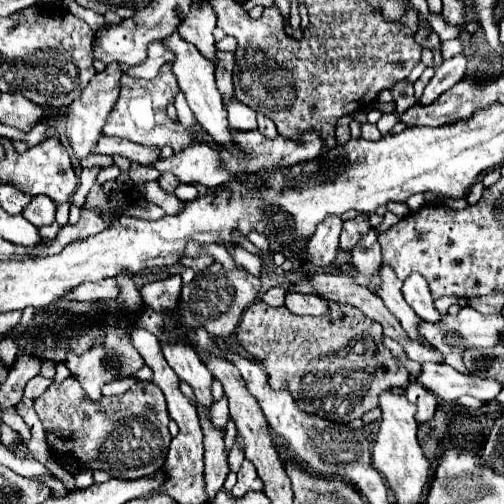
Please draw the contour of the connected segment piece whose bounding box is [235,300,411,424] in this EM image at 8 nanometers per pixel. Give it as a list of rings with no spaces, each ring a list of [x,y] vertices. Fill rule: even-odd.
[[[259,300],[243,312],[235,330],[235,338],[241,346],[265,364],[273,388],[289,384],[289,390],[305,412],[341,424],[377,408],[381,392],[403,390],[409,384],[411,374],[383,346],[381,336],[379,322],[367,318],[353,306],[337,302],[329,302],[329,314],[325,316],[297,316],[285,306],[271,308]],[[333,328],[349,332],[337,342]],[[351,346],[367,348],[361,354],[355,352],[351,358],[345,358],[345,350],[357,350]]]

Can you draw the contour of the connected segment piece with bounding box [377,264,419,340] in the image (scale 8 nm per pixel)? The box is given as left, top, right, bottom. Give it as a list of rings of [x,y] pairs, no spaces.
[[[383,264],[383,270],[381,270],[381,278],[383,278],[383,286],[381,286],[381,290],[377,290],[377,294],[383,298],[383,302],[389,308],[389,312],[393,312],[393,316],[397,316],[397,320],[405,328],[407,336],[417,340],[417,336],[419,336],[419,332],[417,332],[419,322],[417,322],[417,316],[407,306],[407,302],[405,302],[405,298],[401,294],[401,284],[403,282],[385,264]]]

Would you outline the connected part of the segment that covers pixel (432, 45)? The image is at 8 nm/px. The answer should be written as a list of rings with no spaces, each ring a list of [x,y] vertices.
[[[419,24],[417,32],[415,32],[415,40],[423,46],[423,48],[429,48],[429,50],[441,50],[441,40],[437,36],[435,30],[427,30]]]

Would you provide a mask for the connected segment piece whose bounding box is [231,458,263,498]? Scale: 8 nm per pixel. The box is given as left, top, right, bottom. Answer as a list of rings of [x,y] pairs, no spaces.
[[[245,458],[243,464],[241,464],[241,468],[239,468],[239,472],[237,472],[237,484],[235,484],[235,488],[231,490],[231,494],[237,496],[237,498],[241,498],[241,496],[245,496],[249,490],[263,490],[263,482],[259,480],[259,476],[257,476],[257,472],[255,472],[253,462]]]

